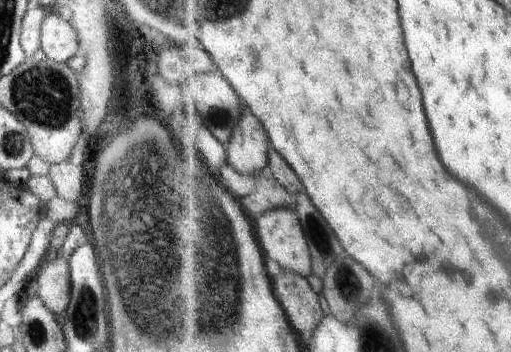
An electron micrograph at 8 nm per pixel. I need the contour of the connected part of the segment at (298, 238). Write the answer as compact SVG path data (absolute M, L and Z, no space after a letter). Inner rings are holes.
M277 208L257 219L257 232L269 259L279 263L283 269L301 274L303 277L313 275L312 251L307 241L300 215L293 208Z

